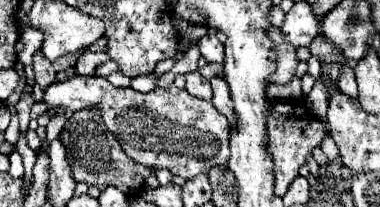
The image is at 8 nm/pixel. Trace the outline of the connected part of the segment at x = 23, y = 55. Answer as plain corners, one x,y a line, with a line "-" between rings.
21,26
19,39
24,44
24,49
17,55
18,60
24,65
32,65
34,54
40,50
44,39
44,33
38,29

